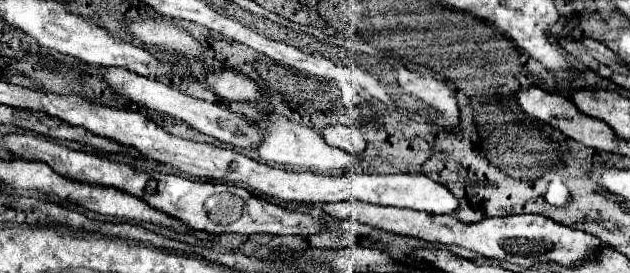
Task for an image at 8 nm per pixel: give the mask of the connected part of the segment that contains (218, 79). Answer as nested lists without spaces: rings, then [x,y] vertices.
[[[234,70],[206,76],[204,82],[208,88],[212,88],[218,96],[226,100],[260,100],[262,98],[258,86],[252,80],[236,74]]]

